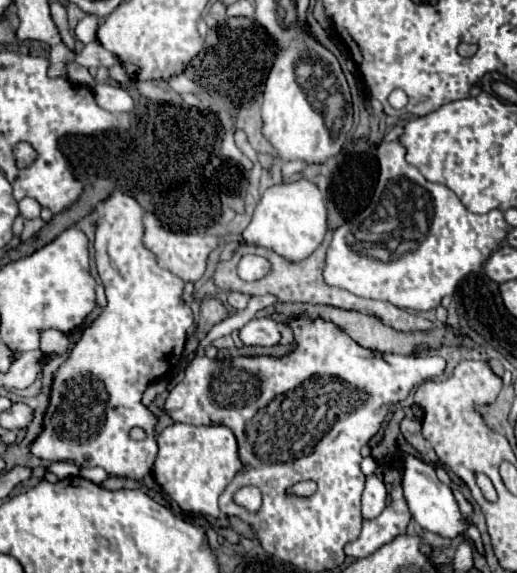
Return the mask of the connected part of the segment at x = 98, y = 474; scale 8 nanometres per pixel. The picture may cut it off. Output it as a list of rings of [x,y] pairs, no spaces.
[[[101,467],[90,469],[83,468],[80,471],[80,477],[100,485],[108,477],[108,474]]]

